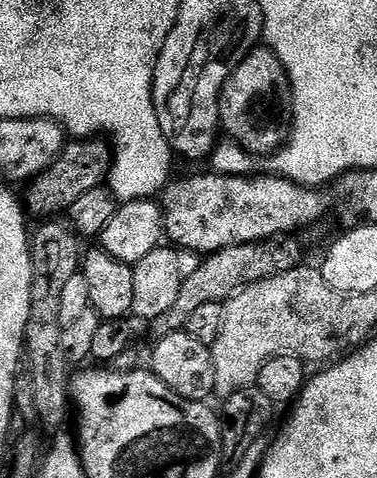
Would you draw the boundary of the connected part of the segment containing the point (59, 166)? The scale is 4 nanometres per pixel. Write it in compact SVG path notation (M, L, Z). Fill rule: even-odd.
M71 139L64 144L63 154L39 177L26 186L25 209L32 218L46 223L66 214L77 203L80 195L100 188L111 176L113 149L103 139ZM32 213L32 214L31 214ZM63 213L63 214L59 214Z

